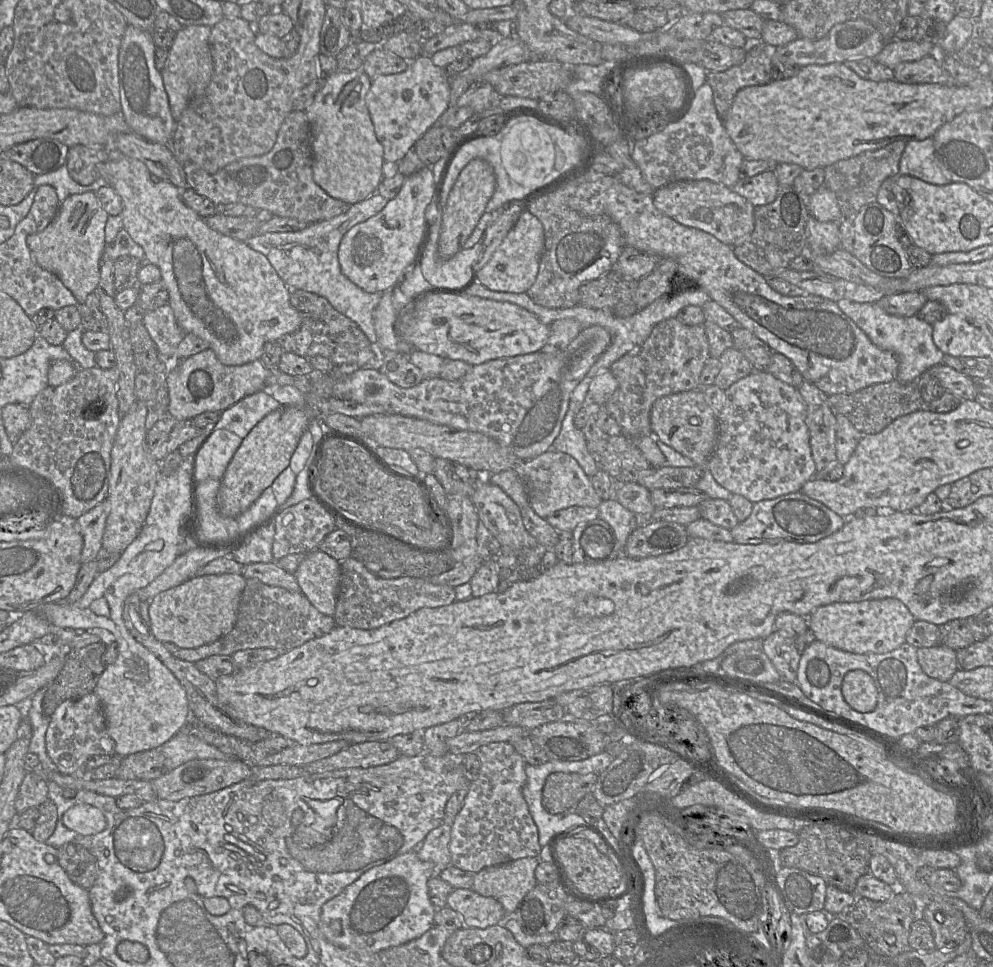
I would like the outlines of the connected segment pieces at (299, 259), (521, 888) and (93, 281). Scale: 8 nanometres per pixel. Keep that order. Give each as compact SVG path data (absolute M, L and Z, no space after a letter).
M376 192L367 199L350 205L345 213L331 219L297 231L254 235L245 243L266 256L288 288L301 289L324 297L334 309L353 321L371 343L377 343L373 313L382 293L368 293L352 283L340 269L338 249L342 238L352 227L379 213L387 202Z
M526 857L482 869L474 874L472 889L482 896L493 897L512 916L523 898L536 885L535 870L540 859Z
M94 192L73 194L60 204L57 215L43 231L27 237L26 242L33 260L43 269L55 274L79 304L84 304L88 295L99 284L108 216Z

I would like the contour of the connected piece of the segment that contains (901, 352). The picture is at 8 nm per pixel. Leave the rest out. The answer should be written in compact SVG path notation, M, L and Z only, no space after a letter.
M842 299L837 304L876 346L896 354L899 360L897 380L904 383L915 382L923 372L935 365L943 364L944 353L933 340L933 326L921 320L918 315L911 317L891 315L877 303L859 303Z

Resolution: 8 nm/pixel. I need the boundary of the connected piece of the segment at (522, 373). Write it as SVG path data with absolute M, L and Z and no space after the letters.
M597 325L589 326L582 328L564 350L551 353L537 351L490 360L472 366L471 370L459 379L425 378L411 388L395 385L376 369L358 369L337 380L332 388L332 397L358 403L378 404L391 414L426 420L457 430L480 432L507 448L519 460L528 461L550 450L561 430L573 390L607 349L611 340L612 336L605 328Z

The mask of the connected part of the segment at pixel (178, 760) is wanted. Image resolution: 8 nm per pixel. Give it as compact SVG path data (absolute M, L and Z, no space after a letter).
M191 723L158 748L164 754L166 772L194 759L229 758L218 748L198 738L191 730Z

